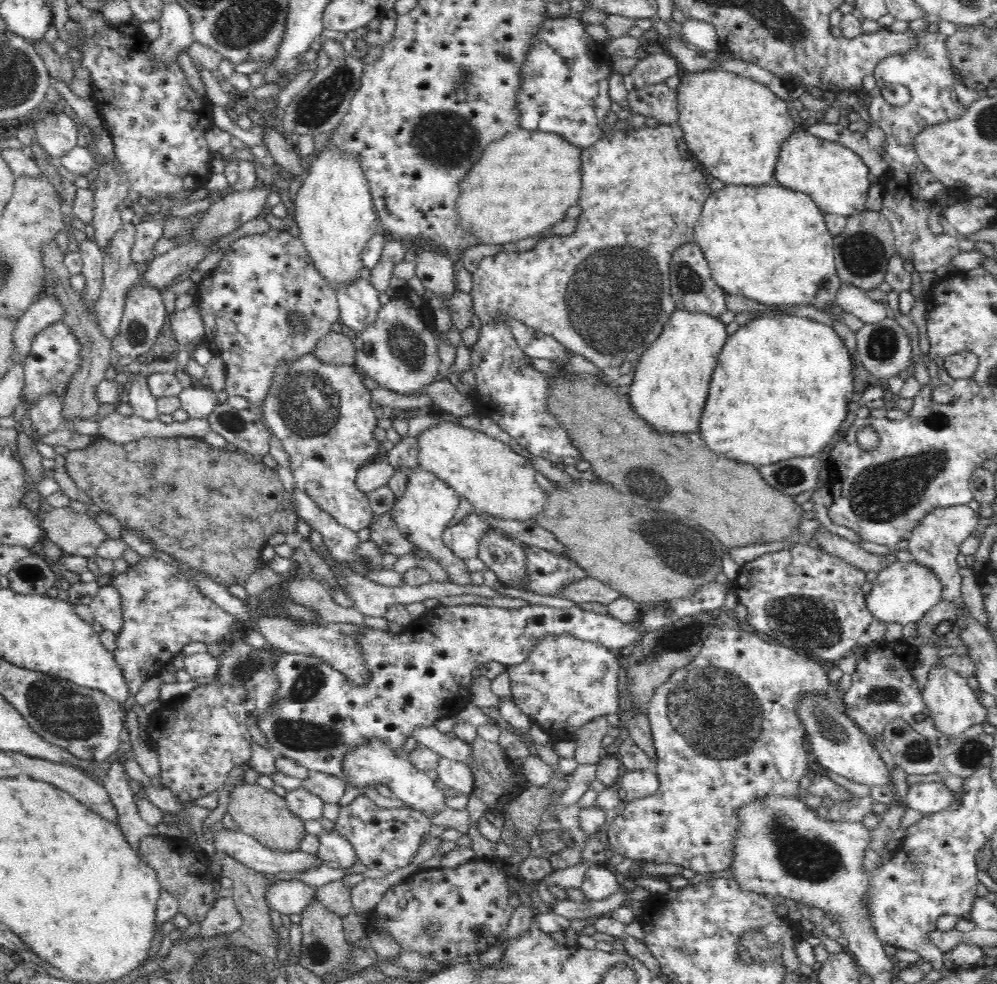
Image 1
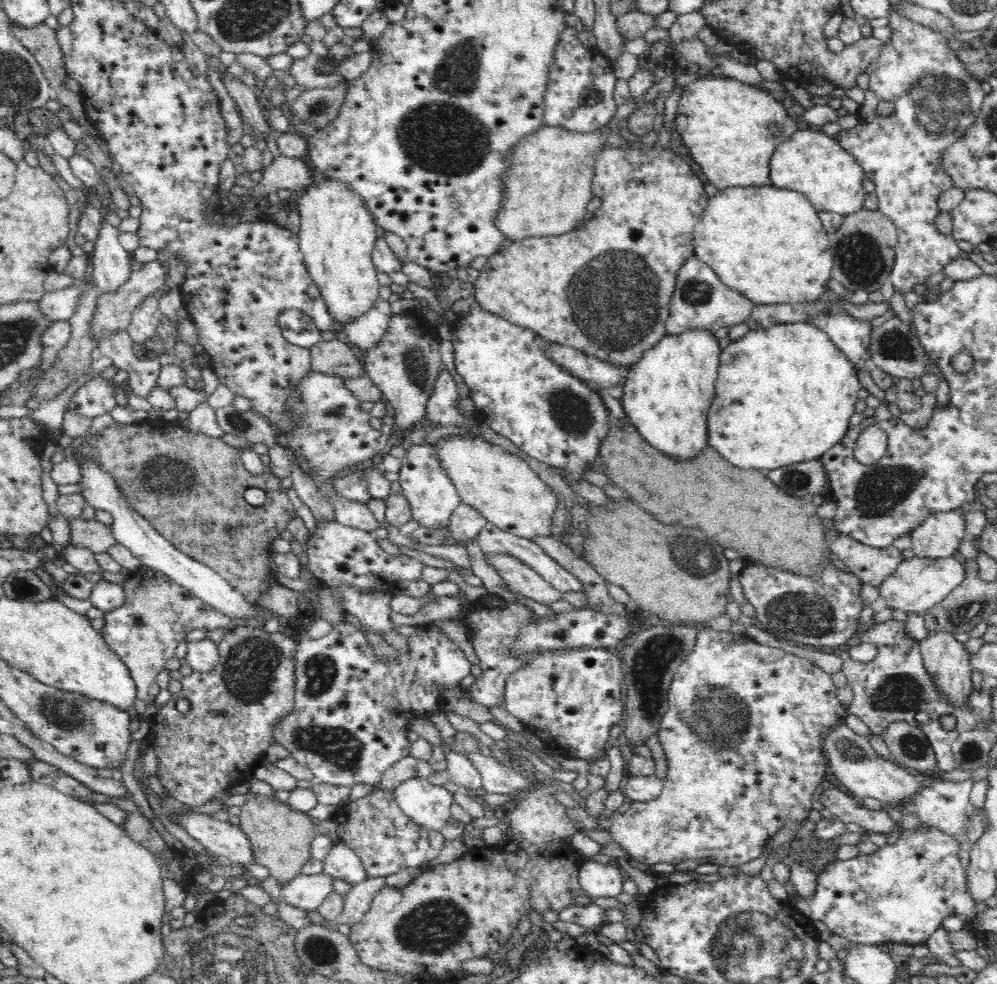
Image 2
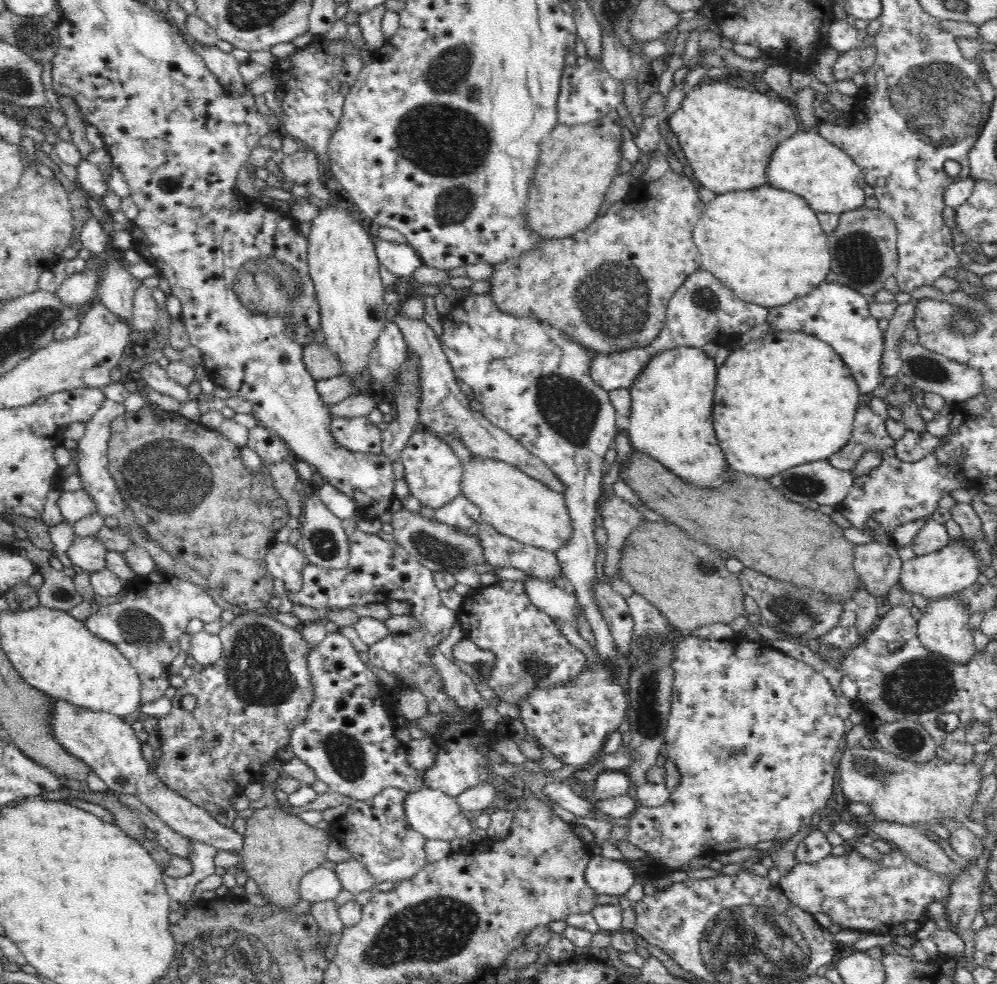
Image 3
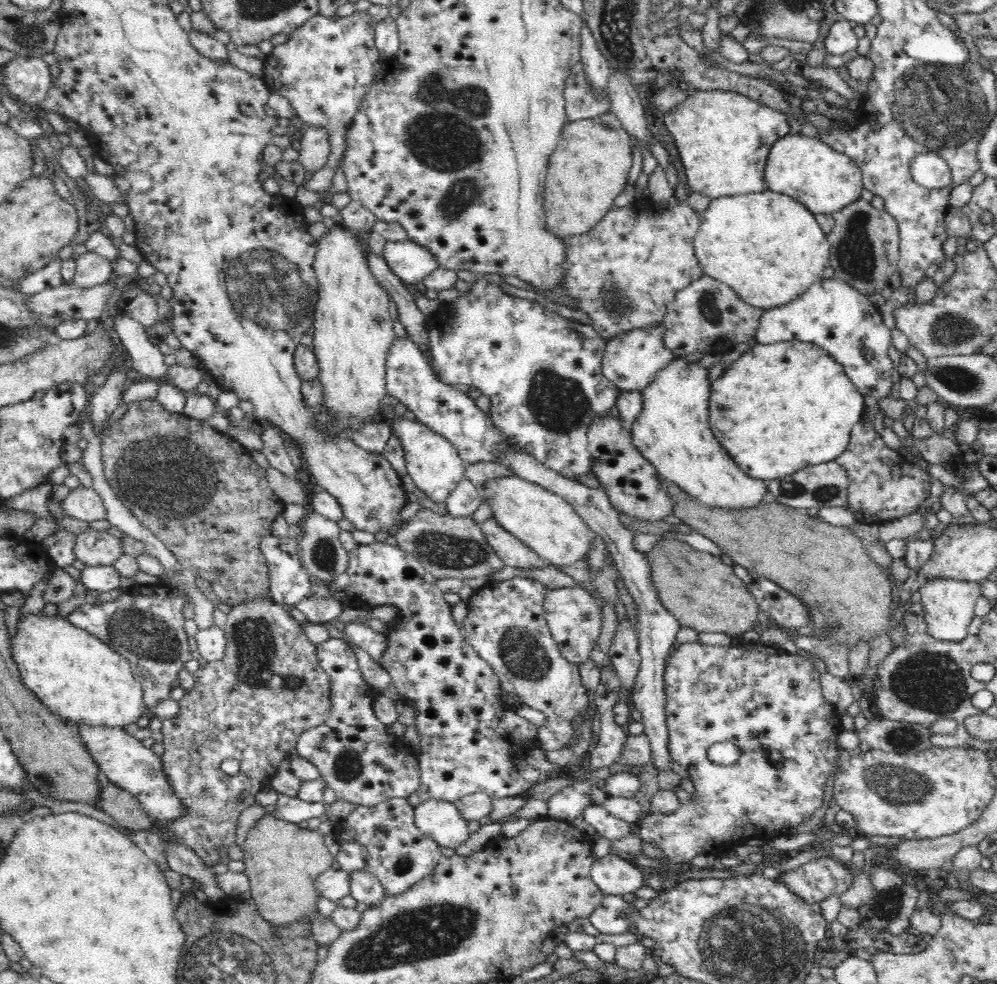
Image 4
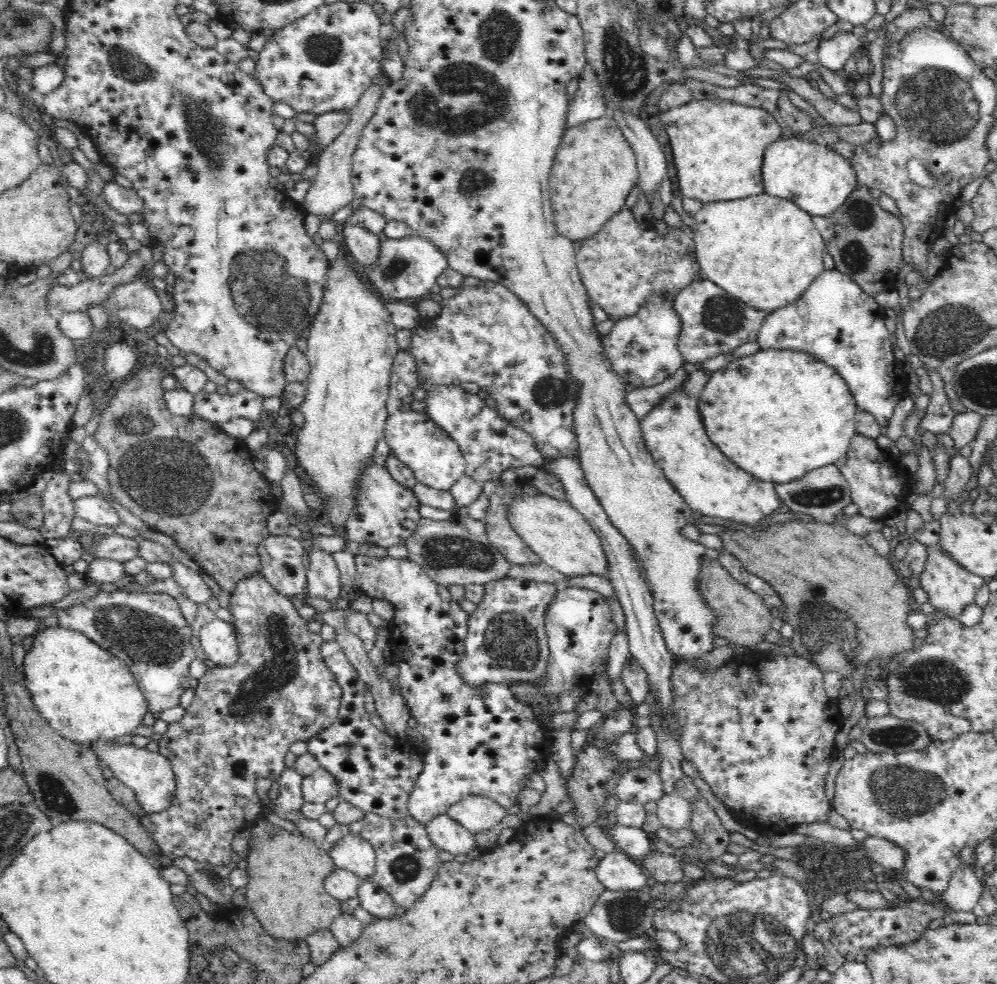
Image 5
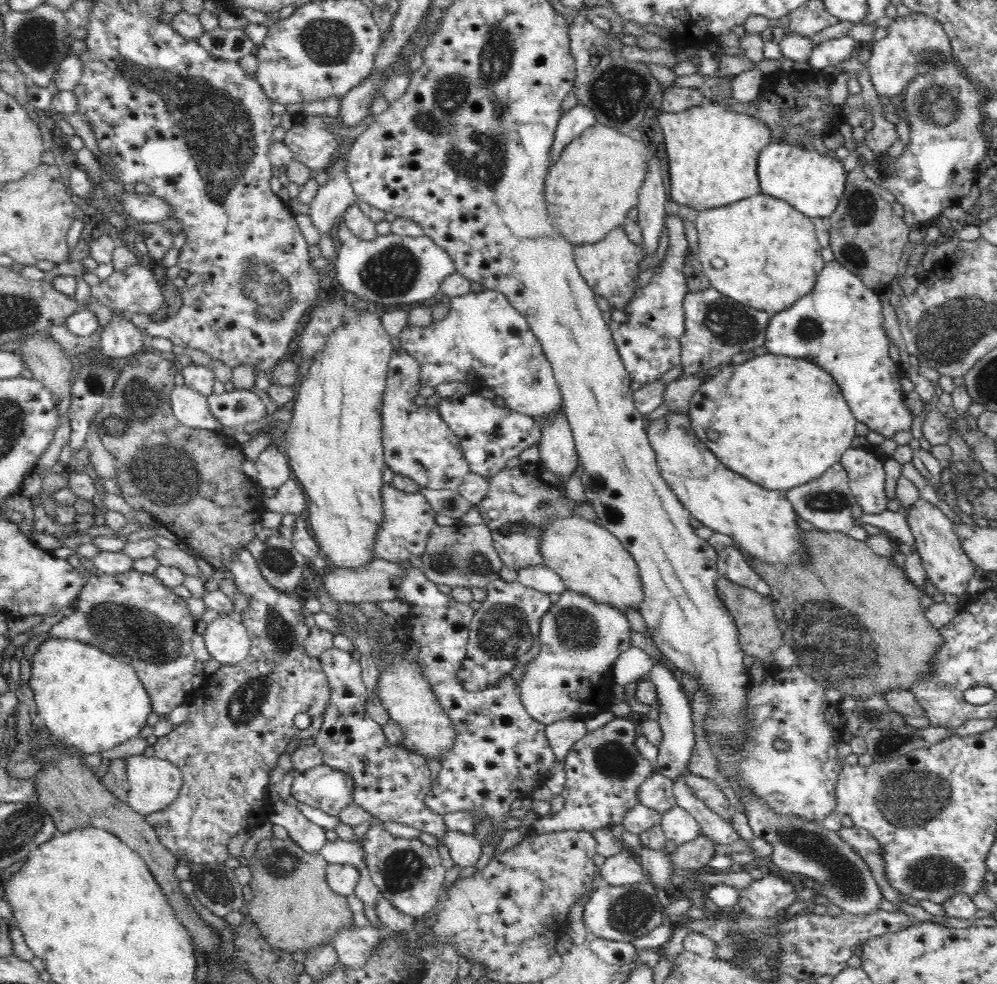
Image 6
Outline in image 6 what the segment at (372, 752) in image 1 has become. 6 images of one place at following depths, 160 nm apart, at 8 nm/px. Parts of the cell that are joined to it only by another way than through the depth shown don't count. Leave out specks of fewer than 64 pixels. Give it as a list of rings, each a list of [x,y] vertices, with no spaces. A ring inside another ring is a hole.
[[[450,829],[445,834],[445,845],[448,847],[451,859],[460,869],[476,866],[480,856],[486,851],[472,833],[464,834]]]

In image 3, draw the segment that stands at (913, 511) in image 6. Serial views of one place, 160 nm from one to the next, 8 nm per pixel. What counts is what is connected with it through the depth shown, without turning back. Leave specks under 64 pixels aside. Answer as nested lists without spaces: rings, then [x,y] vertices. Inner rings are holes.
[[[953,593],[947,598],[928,601],[929,606],[922,611],[923,614],[918,621],[917,635],[922,641],[923,646],[934,654],[939,654],[947,658],[949,662],[958,663],[961,666],[968,663],[972,654],[976,652],[976,645],[972,639],[972,630],[970,629],[970,607],[964,605],[960,594]]]

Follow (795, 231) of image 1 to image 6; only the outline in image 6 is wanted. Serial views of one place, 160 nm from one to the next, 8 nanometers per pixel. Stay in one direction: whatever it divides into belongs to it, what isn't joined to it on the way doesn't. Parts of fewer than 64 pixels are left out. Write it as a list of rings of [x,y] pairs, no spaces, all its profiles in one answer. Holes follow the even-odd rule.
[[[760,193],[723,207],[700,211],[694,224],[699,236],[700,262],[710,286],[740,304],[771,316],[790,308],[799,298],[811,293],[825,265],[821,254],[823,246],[816,240],[811,218],[788,202],[772,196]]]

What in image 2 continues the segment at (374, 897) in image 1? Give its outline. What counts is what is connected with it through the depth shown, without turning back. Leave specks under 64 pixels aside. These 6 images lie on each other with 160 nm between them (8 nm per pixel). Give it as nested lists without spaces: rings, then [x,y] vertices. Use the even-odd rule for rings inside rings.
[[[368,877],[352,885],[349,893],[344,897],[343,911],[336,923],[348,924],[350,927],[358,924],[368,912],[372,898],[380,888],[384,888],[384,877]]]

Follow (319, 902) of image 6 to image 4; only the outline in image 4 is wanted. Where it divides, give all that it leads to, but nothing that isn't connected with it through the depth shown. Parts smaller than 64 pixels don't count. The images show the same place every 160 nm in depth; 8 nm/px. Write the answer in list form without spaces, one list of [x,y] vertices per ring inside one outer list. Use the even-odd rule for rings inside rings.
[[[264,815],[247,832],[242,847],[251,898],[260,916],[272,927],[287,927],[298,921],[310,923],[314,916],[320,915],[317,904],[322,896],[318,894],[315,882],[335,861],[324,845],[322,833]]]

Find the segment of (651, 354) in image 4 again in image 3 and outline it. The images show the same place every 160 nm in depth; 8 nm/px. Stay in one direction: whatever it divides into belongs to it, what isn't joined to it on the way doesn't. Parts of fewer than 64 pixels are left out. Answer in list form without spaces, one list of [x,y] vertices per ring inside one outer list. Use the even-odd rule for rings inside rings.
[[[646,347],[628,348],[627,351],[608,354],[595,353],[591,375],[596,384],[604,390],[630,389],[651,358],[652,356],[646,352]]]

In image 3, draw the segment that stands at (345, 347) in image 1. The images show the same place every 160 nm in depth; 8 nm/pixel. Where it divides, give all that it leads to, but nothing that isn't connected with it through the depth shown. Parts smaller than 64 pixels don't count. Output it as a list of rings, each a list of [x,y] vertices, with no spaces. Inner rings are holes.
[[[309,343],[303,345],[303,361],[314,380],[340,375],[340,361],[326,349],[326,345]]]

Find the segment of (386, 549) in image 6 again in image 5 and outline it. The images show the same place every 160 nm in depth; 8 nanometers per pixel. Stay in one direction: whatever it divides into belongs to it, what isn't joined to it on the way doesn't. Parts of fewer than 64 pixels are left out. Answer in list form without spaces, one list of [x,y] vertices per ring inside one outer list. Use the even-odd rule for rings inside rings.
[[[375,463],[370,464],[366,468],[366,478],[362,480],[358,490],[356,516],[350,518],[348,522],[348,539],[360,544],[382,546],[386,549],[391,546],[405,546],[412,540],[412,536],[420,526],[420,520],[423,518],[420,515],[420,506],[422,504],[418,501],[413,489],[396,482],[386,468],[381,468]]]

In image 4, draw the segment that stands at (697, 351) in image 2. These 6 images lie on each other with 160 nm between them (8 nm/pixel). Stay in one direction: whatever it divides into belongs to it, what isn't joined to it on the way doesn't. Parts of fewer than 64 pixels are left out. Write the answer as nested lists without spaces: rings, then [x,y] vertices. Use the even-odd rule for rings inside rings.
[[[674,359],[666,368],[656,375],[654,382],[642,391],[643,409],[640,416],[630,425],[632,442],[644,458],[656,468],[662,480],[674,484],[684,490],[698,504],[708,508],[728,508],[728,510],[744,510],[758,506],[768,488],[762,480],[750,478],[746,472],[738,468],[738,464],[724,452],[718,439],[714,438],[709,423],[708,400],[710,398],[709,370],[698,362]]]

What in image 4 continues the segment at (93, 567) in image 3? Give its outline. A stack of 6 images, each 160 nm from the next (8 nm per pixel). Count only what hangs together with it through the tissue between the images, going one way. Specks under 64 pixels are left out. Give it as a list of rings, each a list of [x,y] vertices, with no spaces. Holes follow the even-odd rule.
[[[88,530],[77,536],[74,552],[78,560],[88,566],[113,565],[122,555],[124,540],[108,531]]]

